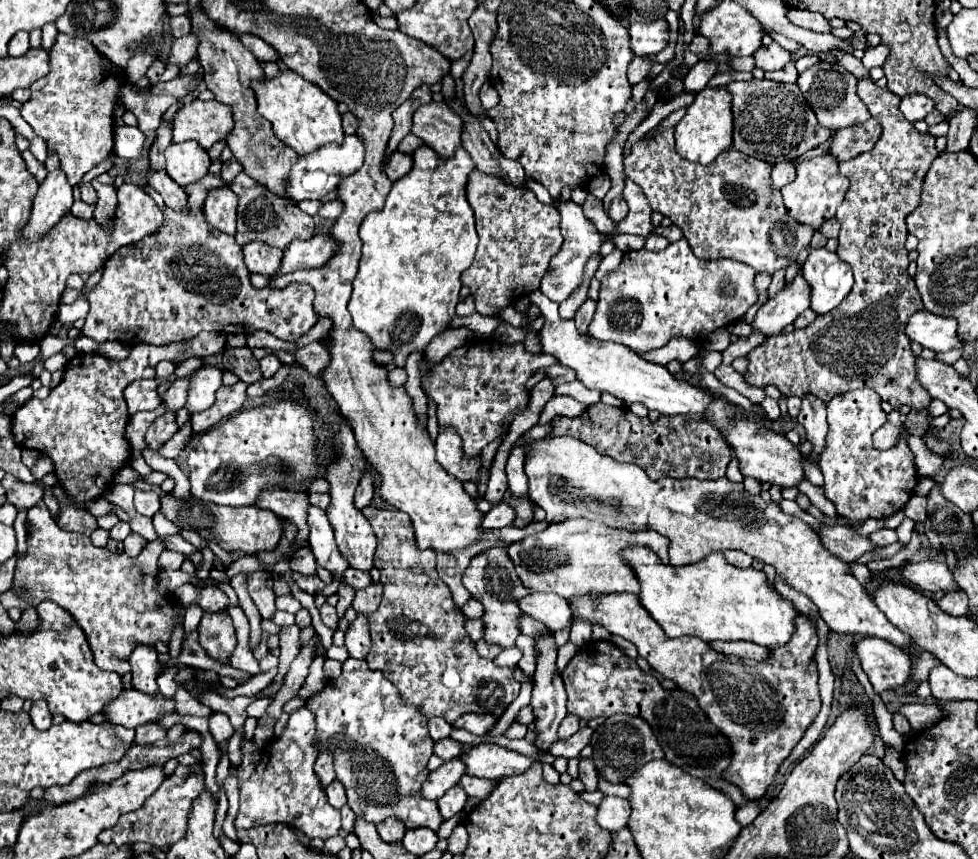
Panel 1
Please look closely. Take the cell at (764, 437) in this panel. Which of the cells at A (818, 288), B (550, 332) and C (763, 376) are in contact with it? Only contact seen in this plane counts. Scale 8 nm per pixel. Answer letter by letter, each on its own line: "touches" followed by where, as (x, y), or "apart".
A: apart
B: touches (708, 407)
C: apart

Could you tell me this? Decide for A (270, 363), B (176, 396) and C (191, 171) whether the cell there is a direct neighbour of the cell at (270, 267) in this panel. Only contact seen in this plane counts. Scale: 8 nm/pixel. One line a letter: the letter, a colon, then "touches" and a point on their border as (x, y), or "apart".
A: apart
B: apart
C: apart

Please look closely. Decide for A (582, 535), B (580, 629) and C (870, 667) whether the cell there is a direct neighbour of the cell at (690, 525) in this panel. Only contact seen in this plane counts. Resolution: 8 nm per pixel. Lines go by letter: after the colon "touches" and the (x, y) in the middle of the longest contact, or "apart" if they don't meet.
A: touches (626, 530)
B: apart
C: touches (886, 640)

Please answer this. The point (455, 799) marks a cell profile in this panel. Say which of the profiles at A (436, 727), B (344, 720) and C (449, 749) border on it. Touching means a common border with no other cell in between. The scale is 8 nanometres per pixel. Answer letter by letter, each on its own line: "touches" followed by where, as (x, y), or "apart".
A: apart
B: touches (439, 810)
C: apart

